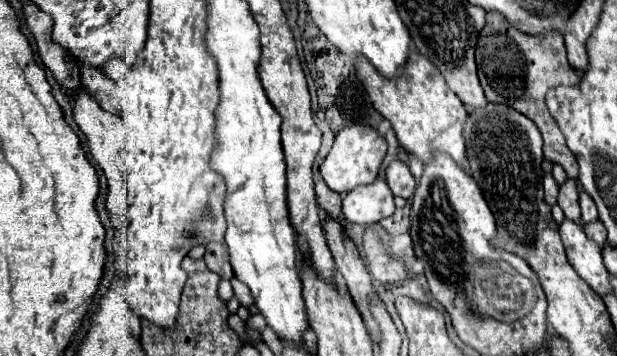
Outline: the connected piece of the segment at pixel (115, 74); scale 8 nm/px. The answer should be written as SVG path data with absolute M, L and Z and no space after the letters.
M113 59L105 63L103 71L112 80L118 81L123 78L124 62L121 59Z

